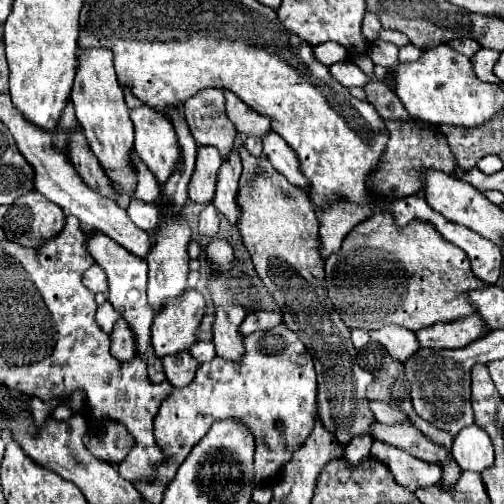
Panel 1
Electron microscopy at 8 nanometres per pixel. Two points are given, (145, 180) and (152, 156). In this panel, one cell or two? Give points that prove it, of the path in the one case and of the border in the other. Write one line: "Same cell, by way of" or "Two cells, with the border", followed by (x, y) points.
Two cells, with the border (134, 151), (137, 153), (137, 156), (139, 156), (139, 158), (148, 166), (149, 172), (152, 172), (153, 176), (156, 176), (159, 185), (162, 186)

